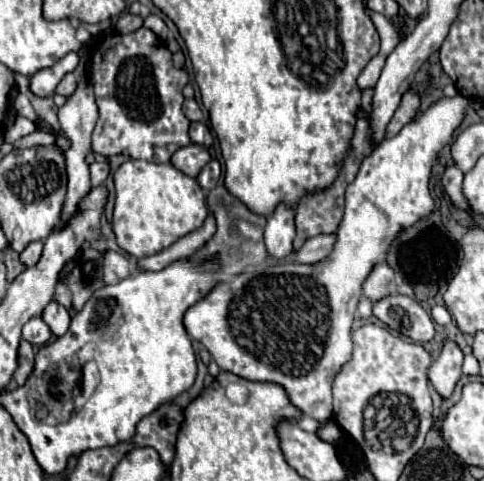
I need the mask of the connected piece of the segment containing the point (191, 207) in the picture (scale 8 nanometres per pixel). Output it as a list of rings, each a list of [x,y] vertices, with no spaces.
[[[129,160],[121,164],[115,172],[115,190],[113,232],[117,244],[133,258],[147,258],[169,248],[179,238],[201,228],[207,218],[205,196],[197,180],[169,162],[153,164],[147,160]]]

